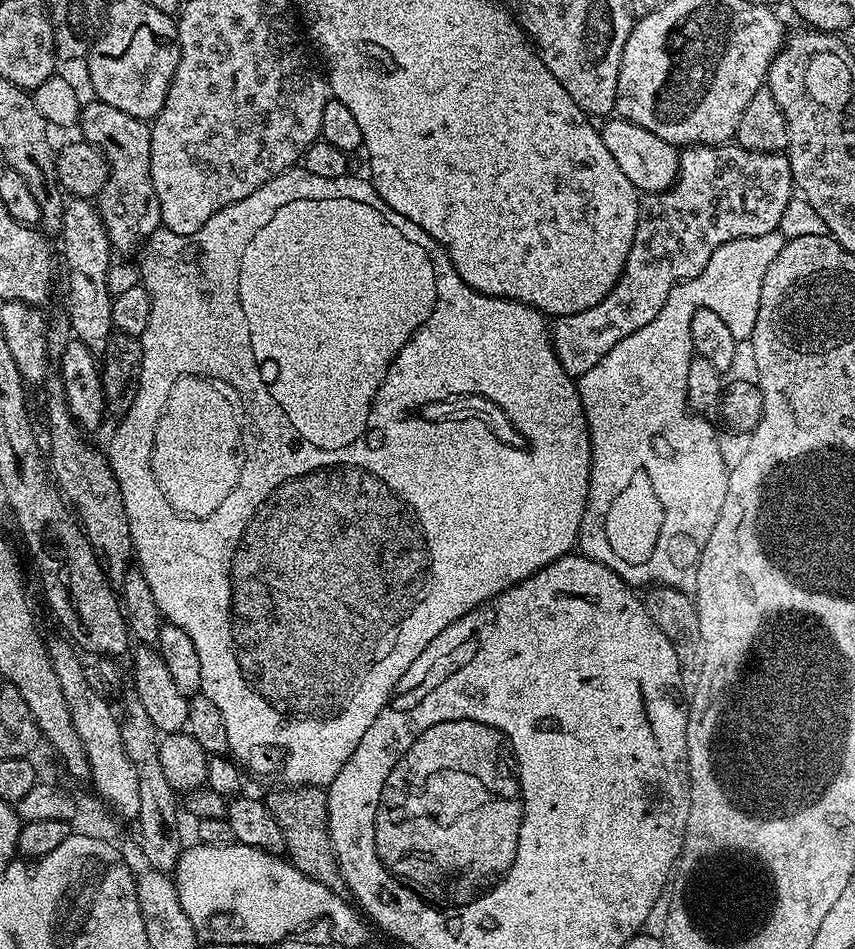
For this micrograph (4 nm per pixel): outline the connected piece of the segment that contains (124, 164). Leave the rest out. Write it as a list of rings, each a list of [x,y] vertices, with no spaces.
[[[91,99],[78,114],[79,134],[85,141],[99,148],[108,163],[108,181],[103,191],[95,197],[94,203],[104,223],[113,249],[132,252],[141,247],[161,228],[158,194],[150,174],[150,142],[152,129],[145,121],[118,110],[98,99]]]

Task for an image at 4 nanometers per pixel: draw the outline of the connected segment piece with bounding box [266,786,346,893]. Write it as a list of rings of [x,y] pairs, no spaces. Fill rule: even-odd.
[[[280,786],[272,791],[276,792],[266,796],[266,803],[270,814],[274,814],[274,822],[278,822],[278,830],[282,830],[287,859],[306,878],[314,878],[314,882],[322,882],[322,886],[343,893],[346,887],[328,833],[327,791],[307,786]]]

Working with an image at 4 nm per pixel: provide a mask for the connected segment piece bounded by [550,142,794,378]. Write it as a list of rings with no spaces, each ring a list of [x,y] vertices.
[[[735,142],[685,147],[680,152],[678,174],[671,188],[665,192],[653,192],[641,199],[638,226],[631,236],[630,254],[610,294],[606,294],[606,298],[602,298],[598,306],[590,306],[590,310],[558,316],[551,321],[552,349],[566,374],[573,378],[584,376],[586,370],[598,366],[598,362],[602,362],[602,358],[606,358],[606,354],[610,354],[610,350],[614,350],[614,346],[622,342],[622,338],[627,338],[634,334],[634,330],[642,330],[642,326],[654,322],[670,290],[674,290],[676,284],[698,278],[698,274],[706,270],[706,262],[710,262],[718,246],[735,239],[758,238],[762,234],[777,231],[782,222],[782,214],[793,198],[794,185],[787,155],[746,150]]]

